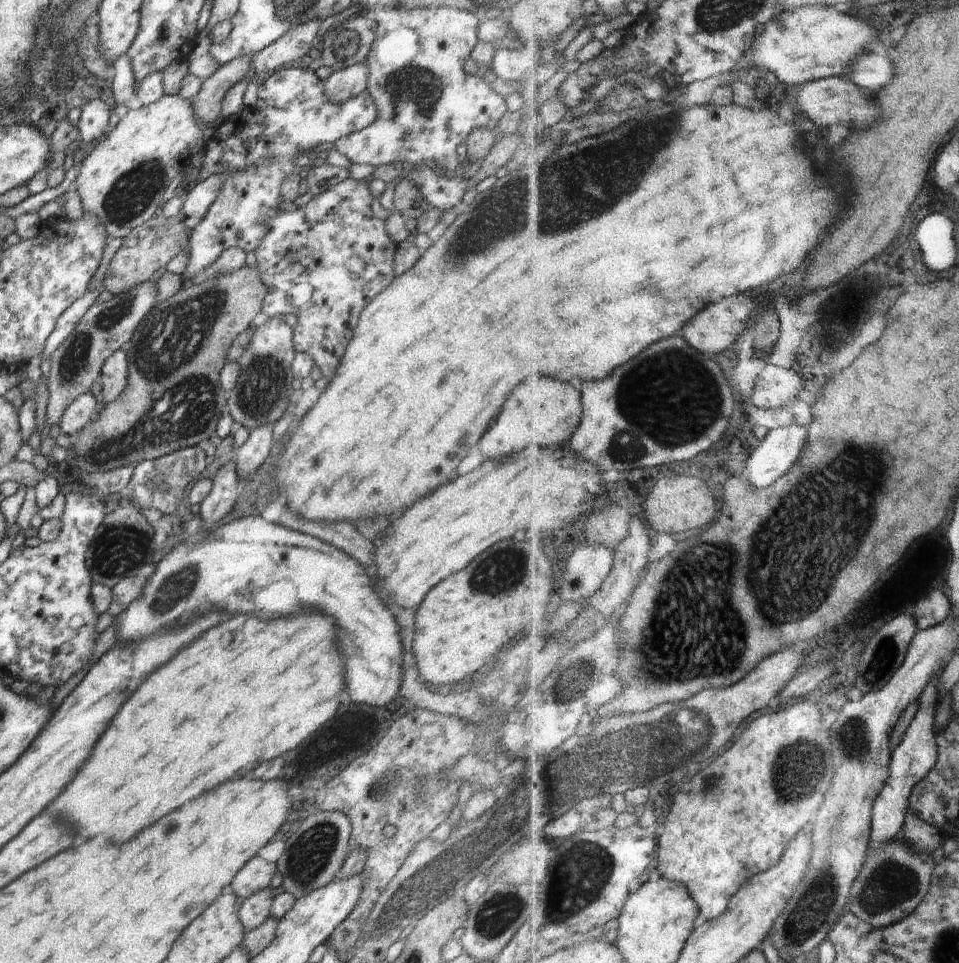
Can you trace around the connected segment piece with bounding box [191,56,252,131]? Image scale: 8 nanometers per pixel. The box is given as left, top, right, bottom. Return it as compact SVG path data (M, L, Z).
M242 56L231 60L203 80L202 88L191 100L194 116L203 131L208 131L208 128L218 120L218 116L221 115L222 99L230 87L252 73L251 58L252 56Z

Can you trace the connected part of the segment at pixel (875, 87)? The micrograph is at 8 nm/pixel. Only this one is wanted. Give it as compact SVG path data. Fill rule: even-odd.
M868 51L858 58L849 77L862 88L880 92L894 80L895 60L890 54Z

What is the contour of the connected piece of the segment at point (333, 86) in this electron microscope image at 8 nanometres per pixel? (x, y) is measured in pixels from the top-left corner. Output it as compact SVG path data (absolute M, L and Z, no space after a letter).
M364 60L358 64L334 71L325 80L325 93L334 104L338 104L366 91L368 79L368 67L366 60Z

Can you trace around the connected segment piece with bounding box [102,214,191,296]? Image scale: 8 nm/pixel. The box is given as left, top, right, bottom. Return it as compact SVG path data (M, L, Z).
M162 214L148 219L123 238L120 249L108 265L102 287L116 296L148 282L154 272L164 269L172 258L187 252L190 231L176 217L166 217Z

